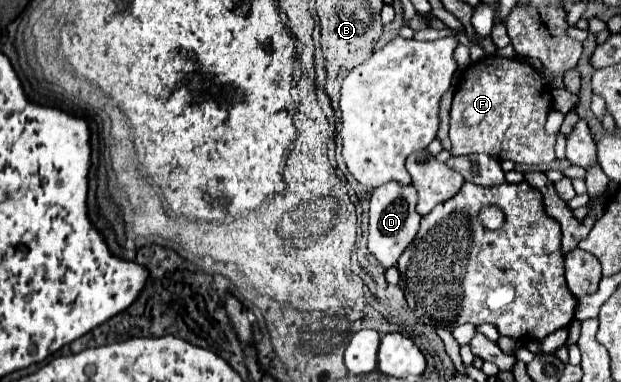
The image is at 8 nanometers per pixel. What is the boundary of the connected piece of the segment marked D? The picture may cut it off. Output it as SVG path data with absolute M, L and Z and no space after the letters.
M386 183L372 191L370 195L370 221L368 221L368 253L380 263L382 269L394 267L404 253L404 249L412 243L414 235L420 227L420 215L416 213L414 187L398 187L398 183Z

